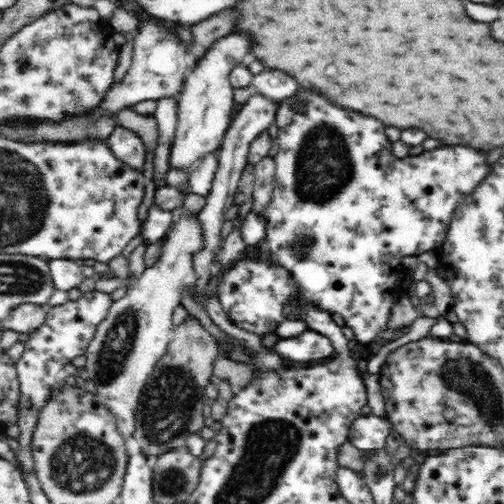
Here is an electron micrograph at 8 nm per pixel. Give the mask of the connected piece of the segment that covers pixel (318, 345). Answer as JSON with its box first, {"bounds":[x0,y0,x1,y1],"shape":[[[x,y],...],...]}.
{"bounds":[275,330,336,363],"shape":[[[308,330],[298,338],[279,338],[275,352],[293,362],[310,363],[330,358],[336,350],[327,336]]]}

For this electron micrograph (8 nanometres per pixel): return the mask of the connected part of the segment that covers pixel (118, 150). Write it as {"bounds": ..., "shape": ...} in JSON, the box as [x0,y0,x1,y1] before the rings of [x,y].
{"bounds":[106,125,147,170],"shape":[[[117,125],[106,141],[114,157],[127,168],[143,170],[147,151],[135,131]]]}

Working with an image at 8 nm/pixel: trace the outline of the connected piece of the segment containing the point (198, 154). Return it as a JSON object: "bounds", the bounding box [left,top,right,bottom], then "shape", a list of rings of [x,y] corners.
{"bounds":[171,34,250,170],"shape":[[[230,34],[230,36],[219,38],[202,58],[192,63],[193,66],[184,80],[183,89],[177,97],[177,127],[171,153],[171,164],[173,164],[175,168],[189,170],[193,168],[204,155],[213,153],[222,145],[226,130],[233,119],[231,112],[234,110],[234,101],[232,98],[232,90],[234,90],[234,87],[229,81],[229,76],[233,67],[242,64],[242,58],[244,58],[246,54],[250,54],[250,50],[248,50],[248,34]]]}

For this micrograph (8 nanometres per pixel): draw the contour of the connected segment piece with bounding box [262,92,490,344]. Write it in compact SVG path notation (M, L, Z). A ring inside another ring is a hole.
M312 92L306 96L300 96L300 100L282 99L277 102L276 107L275 124L278 127L279 150L274 158L275 187L271 201L262 214L266 219L264 238L266 247L275 256L275 260L289 271L304 297L309 298L319 308L324 308L324 311L340 314L344 318L344 322L354 331L355 343L372 343L378 340L379 333L386 329L386 322L390 318L390 310L392 310L394 302L398 300L399 296L407 295L406 287L398 286L398 282L402 282L402 278L407 274L407 270L402 268L402 258L404 256L417 257L428 250L438 251L440 249L446 238L452 214L458 208L459 202L463 200L464 196L471 193L490 172L490 166L486 164L486 156L482 156L480 152L476 152L472 148L454 146L454 148L436 148L430 152L422 152L420 156L407 156L398 160L392 153L392 142L384 134L386 126L382 122L378 122L376 118L368 118L358 112L340 108L340 106L328 102L328 98L320 98L318 94L312 94ZM302 100L306 102L306 108L295 108L295 104L302 104Z

